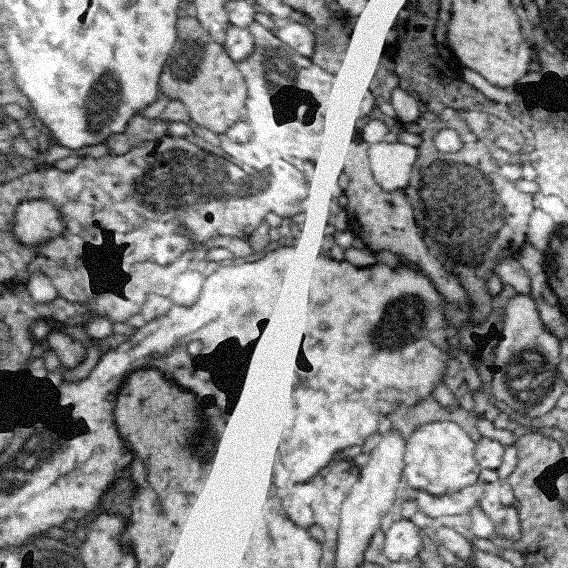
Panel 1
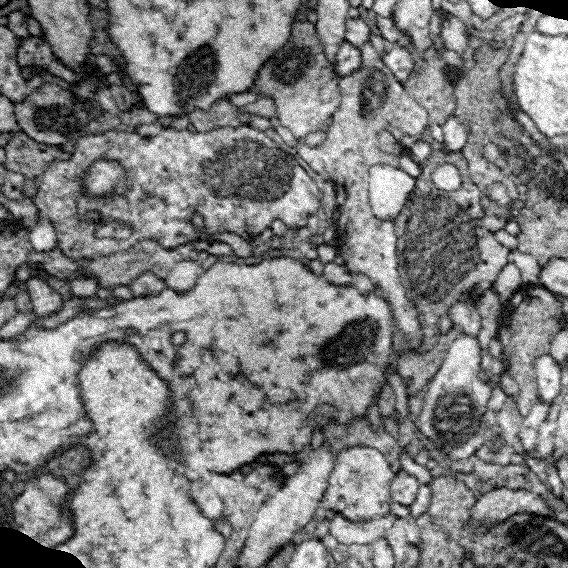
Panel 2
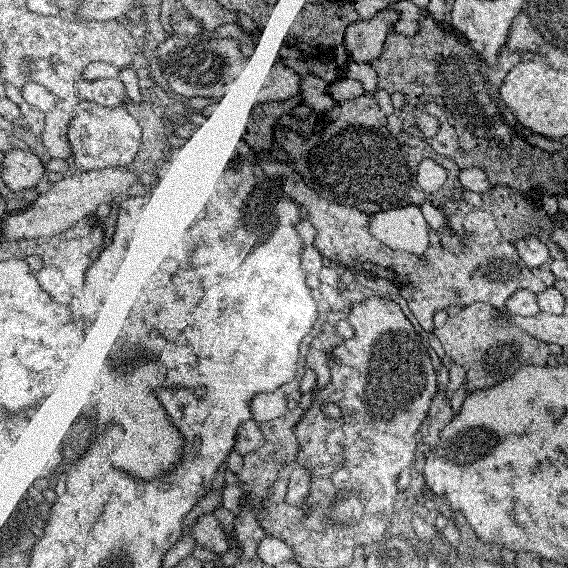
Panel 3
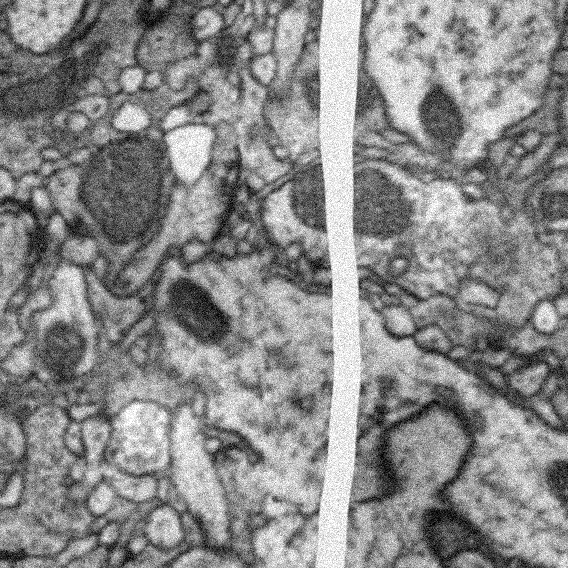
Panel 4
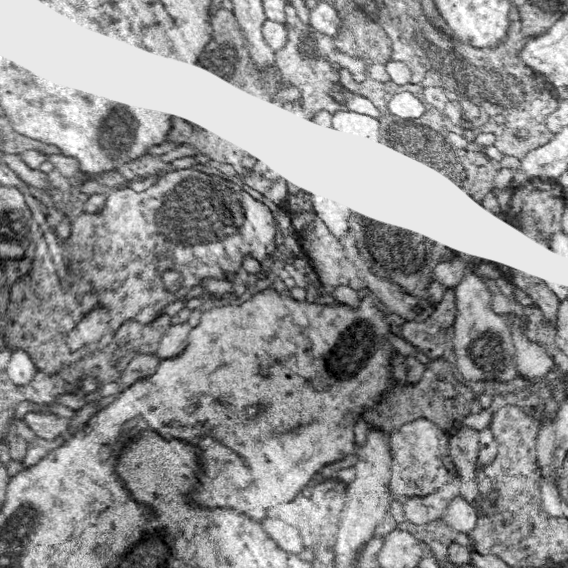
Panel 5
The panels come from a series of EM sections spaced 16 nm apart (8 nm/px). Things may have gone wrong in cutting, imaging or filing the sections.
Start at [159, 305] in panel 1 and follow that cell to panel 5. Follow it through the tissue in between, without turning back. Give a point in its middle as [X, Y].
[142, 367]

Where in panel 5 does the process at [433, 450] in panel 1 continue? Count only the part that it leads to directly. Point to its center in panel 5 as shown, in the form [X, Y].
[419, 453]

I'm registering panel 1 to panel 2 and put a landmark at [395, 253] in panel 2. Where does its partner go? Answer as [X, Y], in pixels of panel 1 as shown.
[416, 225]

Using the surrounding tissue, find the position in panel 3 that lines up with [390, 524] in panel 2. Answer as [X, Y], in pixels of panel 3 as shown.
[70, 96]

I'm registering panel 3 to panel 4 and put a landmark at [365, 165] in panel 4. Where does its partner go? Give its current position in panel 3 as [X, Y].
[430, 375]

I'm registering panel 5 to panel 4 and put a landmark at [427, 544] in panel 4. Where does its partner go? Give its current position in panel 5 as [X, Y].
[168, 561]

